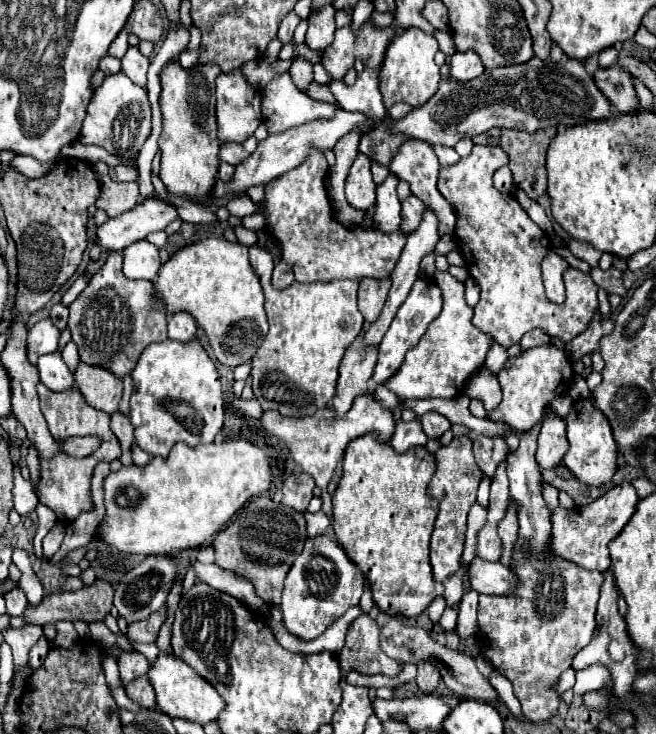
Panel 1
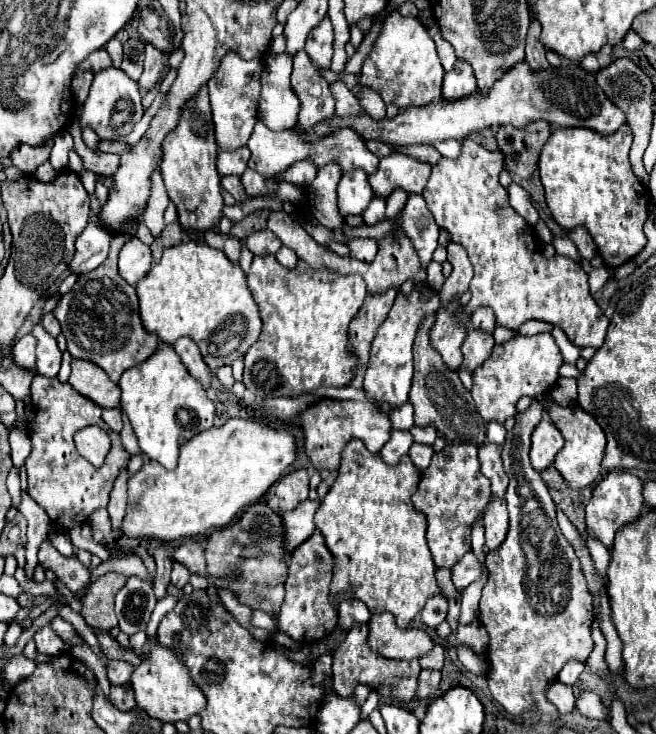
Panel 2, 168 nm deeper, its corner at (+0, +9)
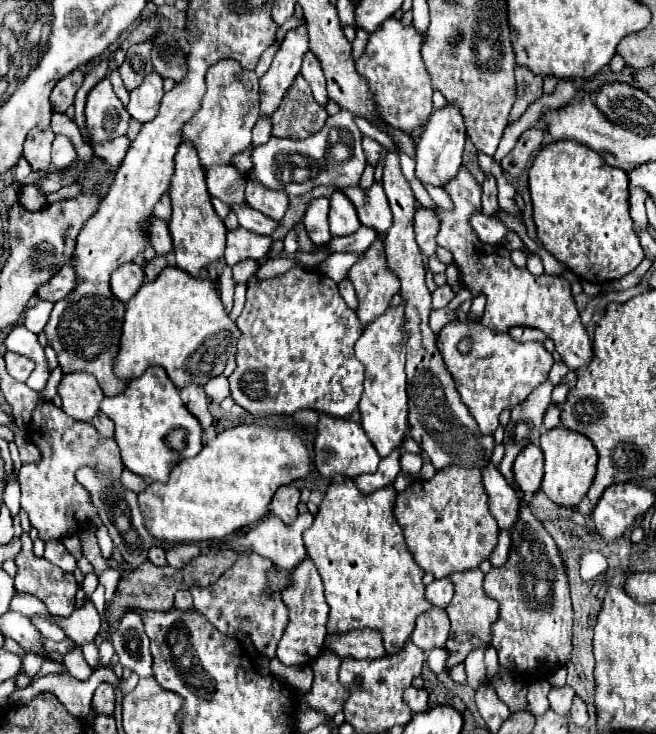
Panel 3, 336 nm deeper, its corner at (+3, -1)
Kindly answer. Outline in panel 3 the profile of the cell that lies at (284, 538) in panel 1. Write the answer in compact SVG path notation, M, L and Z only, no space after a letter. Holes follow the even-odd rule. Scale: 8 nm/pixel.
M222 550L222 552L200 554L200 556L192 558L184 568L154 566L152 562L144 562L144 566L140 566L140 570L132 570L132 574L128 578L120 580L111 604L104 611L104 617L118 621L125 613L124 609L130 606L140 606L142 610L168 612L174 606L174 594L176 594L176 590L214 584L220 578L220 574L226 572L236 562L236 558L238 558L238 554L232 554L232 550Z

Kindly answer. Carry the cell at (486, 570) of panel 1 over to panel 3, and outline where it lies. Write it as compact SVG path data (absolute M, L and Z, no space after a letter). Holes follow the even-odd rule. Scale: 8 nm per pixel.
M448 578L434 580L424 588L424 598L434 606L448 606L448 602L452 600L452 582L448 582Z

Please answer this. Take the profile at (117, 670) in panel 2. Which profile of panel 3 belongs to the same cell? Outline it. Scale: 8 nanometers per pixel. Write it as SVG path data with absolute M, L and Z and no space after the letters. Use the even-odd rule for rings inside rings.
M100 684L92 696L92 708L96 714L112 716L114 712L114 688L110 684Z

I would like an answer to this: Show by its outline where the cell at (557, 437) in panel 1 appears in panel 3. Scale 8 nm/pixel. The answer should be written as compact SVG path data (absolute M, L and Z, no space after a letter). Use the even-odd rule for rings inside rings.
M536 444L526 446L512 466L518 490L524 490L524 494L538 492L542 482L542 466L544 466L544 454L540 454L540 448Z

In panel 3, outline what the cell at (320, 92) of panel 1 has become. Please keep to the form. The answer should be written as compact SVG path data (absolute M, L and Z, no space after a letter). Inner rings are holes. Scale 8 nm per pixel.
M364 136L364 140L362 140L362 146L364 146L364 152L366 152L368 164L372 164L372 166L378 166L378 162L380 162L380 152L382 152L382 146L380 146L376 140L368 138L368 136Z

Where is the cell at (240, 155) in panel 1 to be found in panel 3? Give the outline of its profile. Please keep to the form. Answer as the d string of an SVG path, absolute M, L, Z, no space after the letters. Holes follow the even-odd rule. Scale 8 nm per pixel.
M210 166L206 170L206 186L210 196L222 200L228 206L244 204L246 178L234 170L234 166Z

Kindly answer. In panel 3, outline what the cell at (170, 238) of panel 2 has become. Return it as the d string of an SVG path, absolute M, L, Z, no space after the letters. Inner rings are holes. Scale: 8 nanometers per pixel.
M154 256L154 258L146 264L146 268L144 268L144 272L146 272L146 280L154 280L154 278L162 272L162 268L166 268L166 258Z

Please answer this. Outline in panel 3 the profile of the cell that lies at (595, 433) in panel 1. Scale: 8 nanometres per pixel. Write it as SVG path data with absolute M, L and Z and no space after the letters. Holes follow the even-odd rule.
M552 428L546 430L540 436L538 444L544 452L544 478L542 478L542 492L558 506L562 508L576 508L580 500L586 496L594 474L596 474L596 462L598 454L592 442L580 434L572 434L572 430L564 428Z

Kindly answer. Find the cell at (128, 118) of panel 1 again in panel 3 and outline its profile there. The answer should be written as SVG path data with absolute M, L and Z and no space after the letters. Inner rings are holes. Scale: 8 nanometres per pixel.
M100 80L90 90L86 102L86 126L90 138L94 142L106 142L124 136L128 130L128 120L130 114L126 112L122 102L118 102L110 80Z

